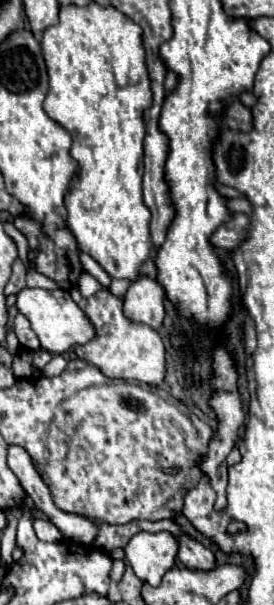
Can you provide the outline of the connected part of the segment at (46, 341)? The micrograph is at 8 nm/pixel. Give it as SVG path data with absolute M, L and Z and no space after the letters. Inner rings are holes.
M23 288L17 294L17 308L31 322L31 328L37 334L41 348L51 354L73 352L77 346L83 346L95 338L95 328L91 326L87 314L75 304L75 300L65 290Z

